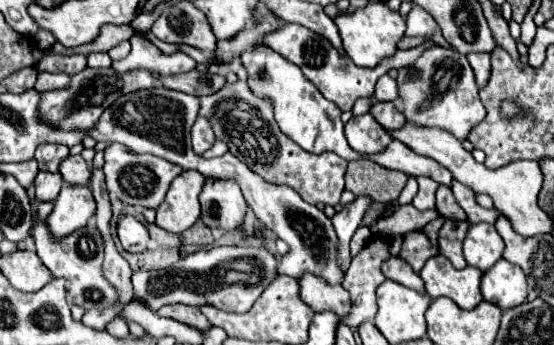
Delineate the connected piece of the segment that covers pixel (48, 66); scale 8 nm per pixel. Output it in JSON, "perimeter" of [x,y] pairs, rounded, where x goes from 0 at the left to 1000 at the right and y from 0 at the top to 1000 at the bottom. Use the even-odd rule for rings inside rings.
{"perimeter":[[[81,159],[74,183],[67,183],[67,206],[96,206],[135,217],[157,194],[153,159]]]}

